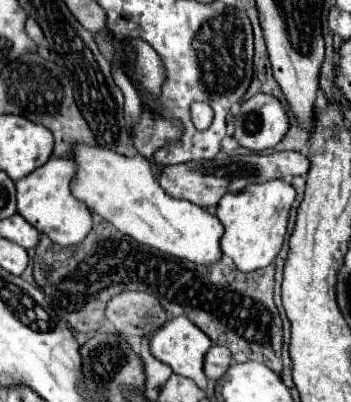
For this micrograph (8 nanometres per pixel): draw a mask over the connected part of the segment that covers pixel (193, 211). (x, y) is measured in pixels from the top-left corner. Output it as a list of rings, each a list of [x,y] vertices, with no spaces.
[[[76,145],[74,161],[78,163],[78,173],[72,183],[74,197],[84,201],[90,211],[110,221],[120,233],[134,237],[138,243],[160,249],[166,255],[186,259],[196,265],[214,265],[222,261],[224,255],[220,249],[220,239],[224,227],[218,217],[190,201],[174,199],[164,193],[154,179],[146,157],[126,157],[104,147]]]

